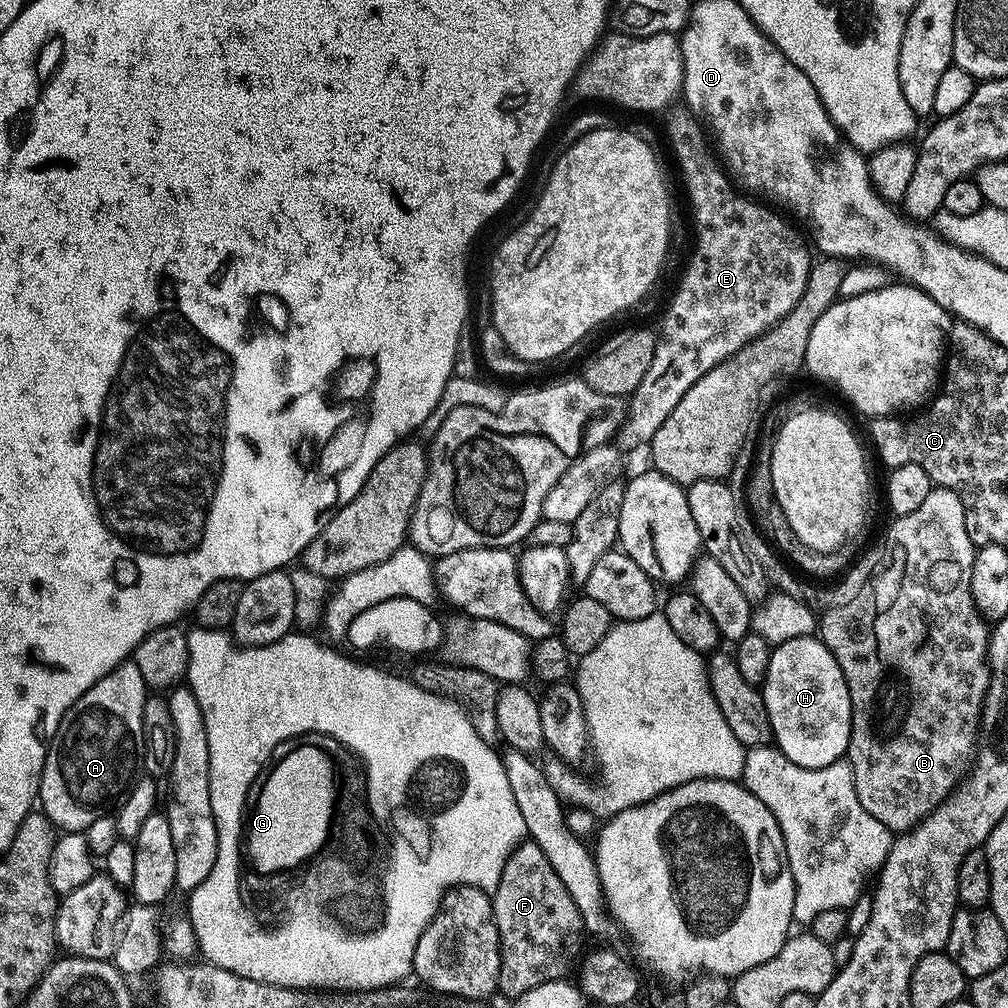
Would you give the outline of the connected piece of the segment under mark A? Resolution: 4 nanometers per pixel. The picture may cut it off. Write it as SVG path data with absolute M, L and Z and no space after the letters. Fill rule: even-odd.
M125 662L119 664L114 670L110 670L103 676L94 686L90 686L90 690L86 690L86 694L82 694L82 698L78 698L71 706L70 710L64 713L62 722L60 723L60 731L52 737L48 744L48 757L44 763L44 769L40 775L40 794L38 797L39 807L45 816L52 821L57 829L63 830L65 833L83 833L89 828L100 816L109 815L124 800L133 788L133 784L138 779L139 768L146 760L146 727L144 725L144 704L150 697L150 689L145 684L142 673L138 670L138 666L133 662Z

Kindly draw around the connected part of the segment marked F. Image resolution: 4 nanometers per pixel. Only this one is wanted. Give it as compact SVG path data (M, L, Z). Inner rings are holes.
M522 842L517 848L513 848L504 864L502 878L491 897L496 929L500 935L499 995L515 998L533 990L534 987L542 986L543 983L565 979L572 963L576 964L581 955L580 943L583 942L584 936L586 937L586 929L574 899L570 898L570 892L566 890L562 879L555 873L538 845Z

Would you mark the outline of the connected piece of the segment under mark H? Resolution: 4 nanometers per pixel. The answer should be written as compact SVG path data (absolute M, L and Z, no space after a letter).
M803 636L775 645L762 695L775 747L787 760L803 768L821 768L847 753L852 726L850 694L834 654L820 638Z

